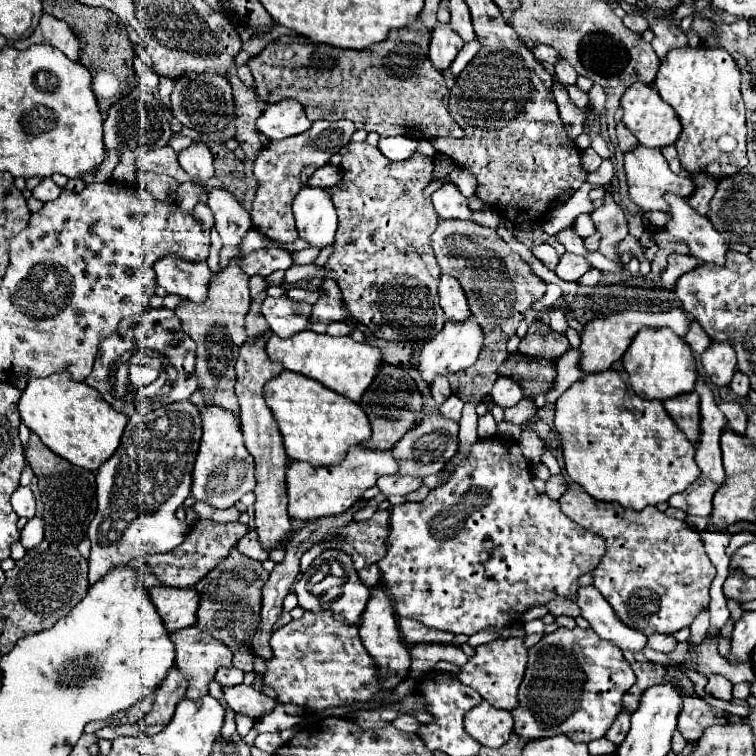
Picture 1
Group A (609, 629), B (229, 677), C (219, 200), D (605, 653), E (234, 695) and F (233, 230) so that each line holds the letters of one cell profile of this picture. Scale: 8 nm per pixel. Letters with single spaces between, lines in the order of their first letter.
A
B
C F
D
E

